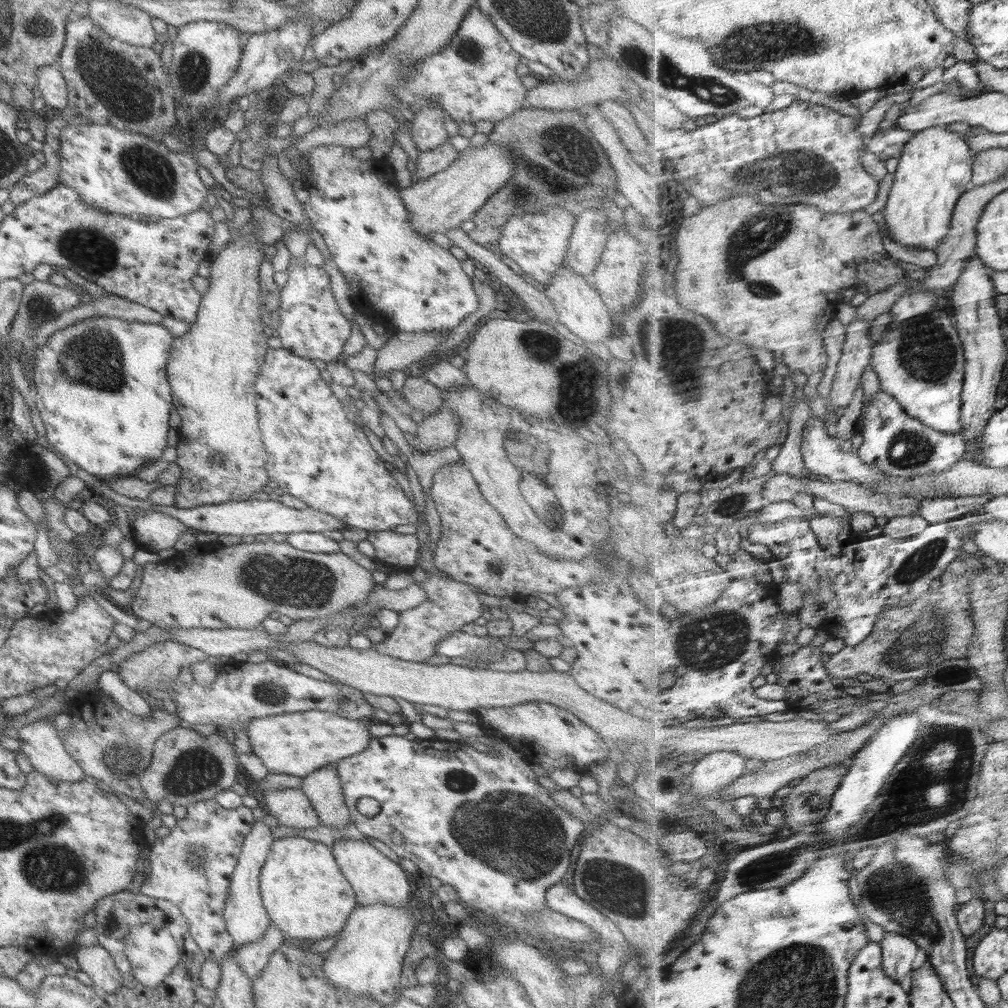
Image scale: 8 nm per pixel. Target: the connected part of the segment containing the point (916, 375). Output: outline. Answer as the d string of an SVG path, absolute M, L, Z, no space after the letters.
M953 301L951 311L934 309L931 312L905 320L895 332L887 332L875 343L872 364L880 380L880 388L894 396L907 414L918 418L923 424L943 434L962 432L962 387L965 376L966 356L958 329L955 327Z

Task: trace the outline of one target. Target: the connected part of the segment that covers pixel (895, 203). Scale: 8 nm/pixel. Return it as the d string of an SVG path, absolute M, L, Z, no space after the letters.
M945 126L927 128L912 136L899 156L898 169L894 174L888 200L883 207L883 218L890 237L899 244L923 250L937 250L950 232L959 199L973 187L974 159L964 134L949 131Z

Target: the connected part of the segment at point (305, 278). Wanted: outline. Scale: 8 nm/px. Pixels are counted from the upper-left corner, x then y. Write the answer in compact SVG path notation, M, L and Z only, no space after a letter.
M302 256L298 259L290 257L288 267L283 271L287 273L287 280L279 291L278 313L279 327L275 329L277 339L280 339L281 349L290 351L291 354L298 355L299 358L322 360L324 363L334 362L341 353L341 346L351 334L351 323L341 311L339 311L331 289L329 279L323 268L309 265Z

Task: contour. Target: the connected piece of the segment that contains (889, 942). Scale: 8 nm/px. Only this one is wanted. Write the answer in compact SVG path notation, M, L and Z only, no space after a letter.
M896 932L885 933L880 945L887 976L894 978L899 984L908 983L920 946L908 936Z

